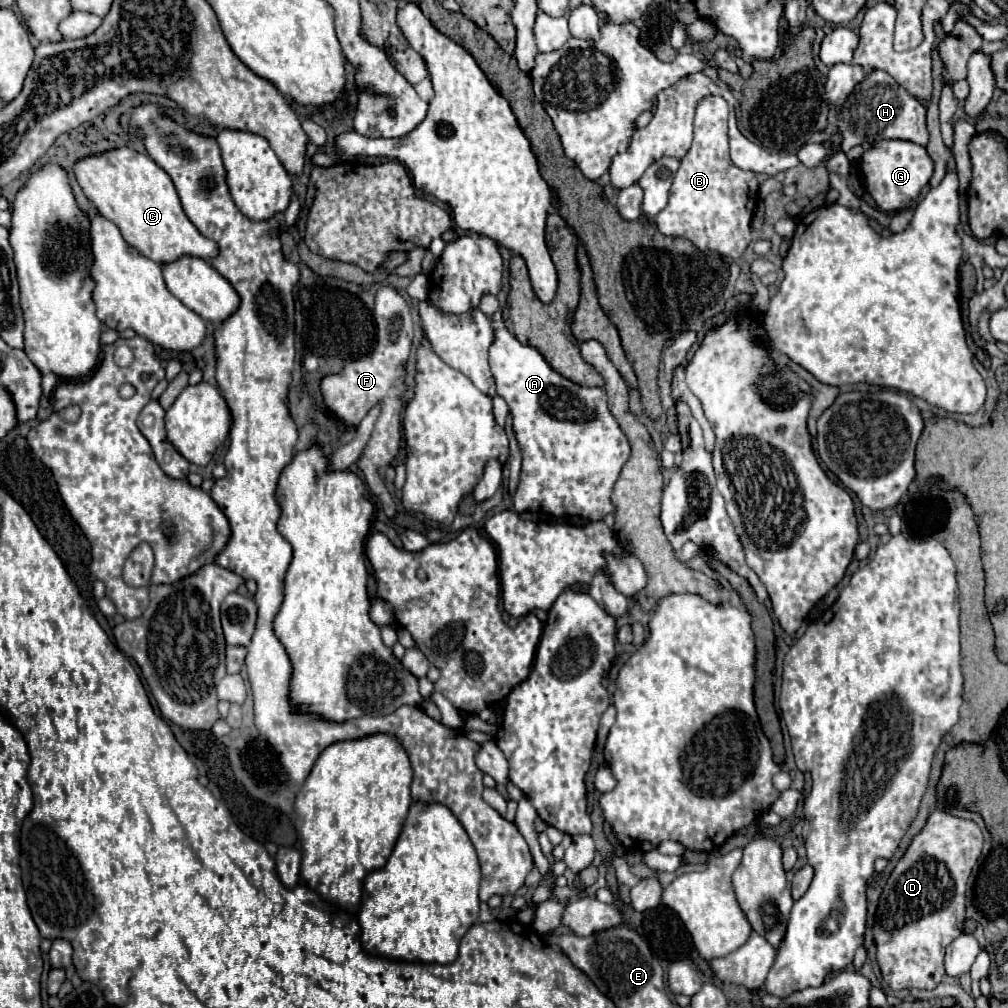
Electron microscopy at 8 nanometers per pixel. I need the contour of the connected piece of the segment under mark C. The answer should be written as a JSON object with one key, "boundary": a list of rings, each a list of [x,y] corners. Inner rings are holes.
{"boundary":[[[127,146],[85,156],[73,164],[75,178],[93,206],[115,222],[133,248],[155,262],[171,262],[183,254],[203,260],[217,254],[217,244],[199,234],[181,208],[177,190],[169,174],[149,156],[137,154]]]}

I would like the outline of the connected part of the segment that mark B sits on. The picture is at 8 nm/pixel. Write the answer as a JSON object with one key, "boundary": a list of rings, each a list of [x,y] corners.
{"boundary":[[[719,96],[705,98],[695,112],[695,138],[675,174],[669,204],[655,218],[667,236],[685,236],[699,250],[715,250],[733,260],[741,258],[751,242],[751,218],[759,182],[751,170],[737,168],[729,158],[727,102]]]}

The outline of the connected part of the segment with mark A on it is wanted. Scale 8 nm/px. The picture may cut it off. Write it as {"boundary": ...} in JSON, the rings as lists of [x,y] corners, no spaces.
{"boundary":[[[507,328],[495,330],[495,342],[489,350],[489,364],[495,376],[497,394],[507,402],[513,416],[513,430],[523,454],[523,468],[517,494],[513,496],[515,512],[547,512],[553,516],[583,516],[603,520],[615,510],[611,500],[615,482],[623,464],[629,460],[629,440],[607,408],[603,388],[585,388],[555,372],[541,352],[533,346],[523,346]]]}

